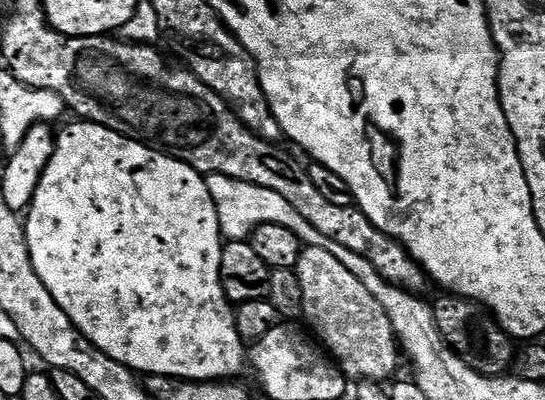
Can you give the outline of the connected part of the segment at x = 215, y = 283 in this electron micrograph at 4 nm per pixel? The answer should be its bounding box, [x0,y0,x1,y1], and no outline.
[25,121,245,381]

